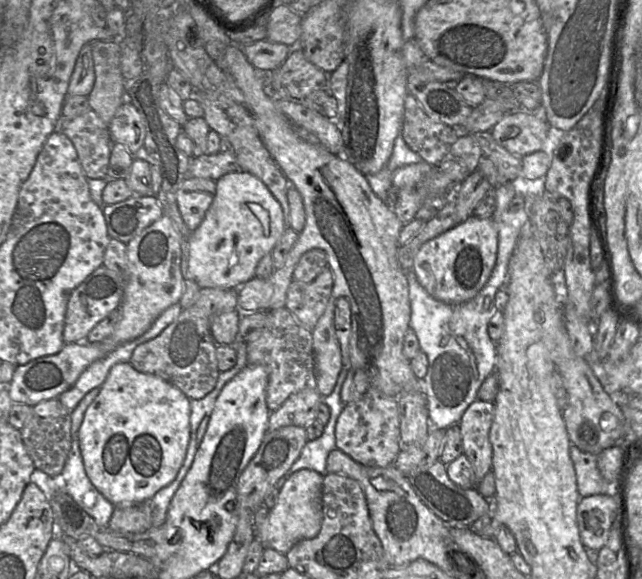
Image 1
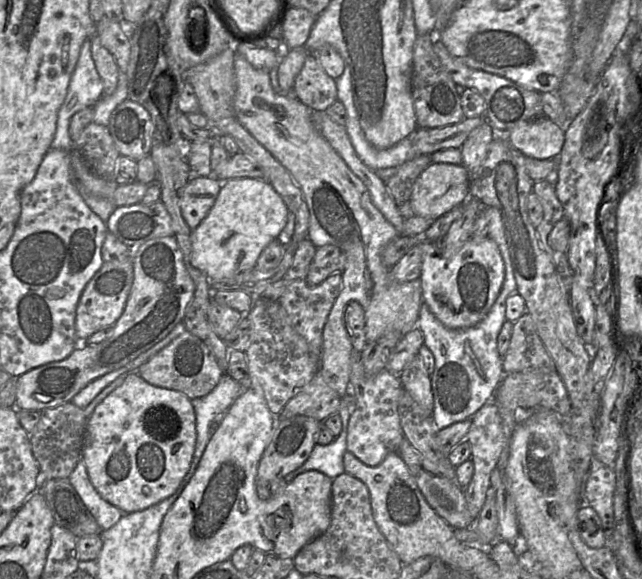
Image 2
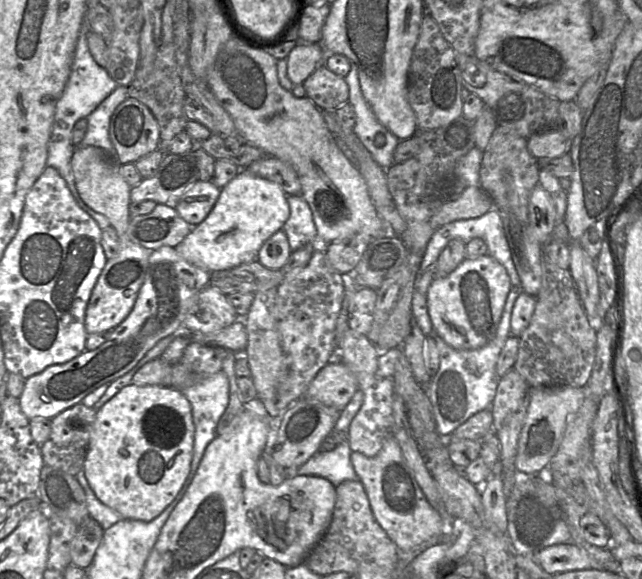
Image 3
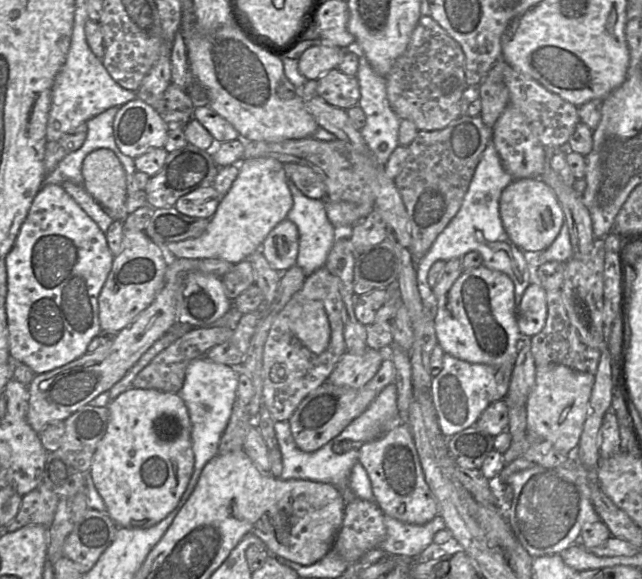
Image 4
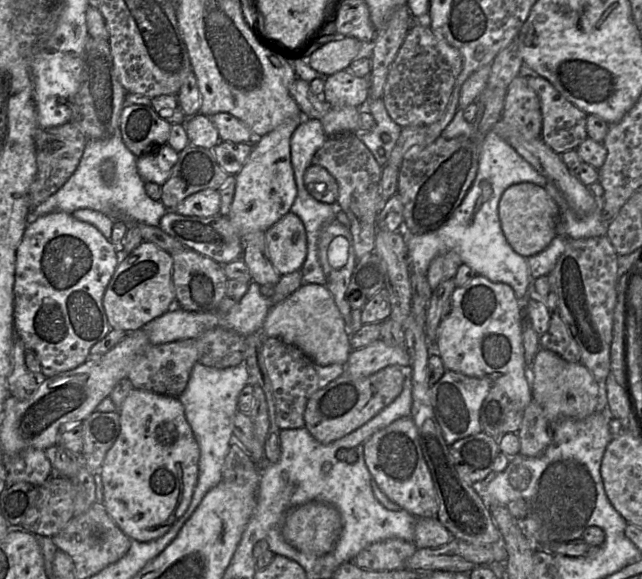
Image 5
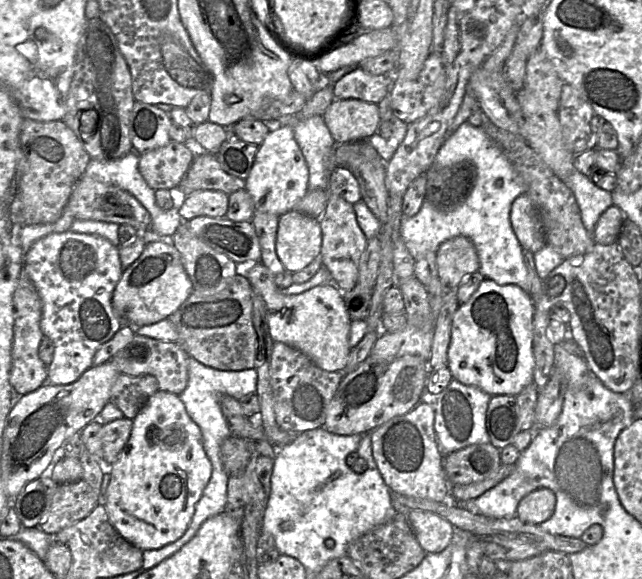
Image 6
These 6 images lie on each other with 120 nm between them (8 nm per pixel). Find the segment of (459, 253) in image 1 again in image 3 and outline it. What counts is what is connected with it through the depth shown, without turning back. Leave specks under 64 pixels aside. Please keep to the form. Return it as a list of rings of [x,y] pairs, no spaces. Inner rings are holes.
[[[486,254],[475,259],[465,258],[447,276],[435,276],[428,288],[426,297],[433,332],[455,349],[485,346],[496,334],[509,289],[509,276],[493,257]]]

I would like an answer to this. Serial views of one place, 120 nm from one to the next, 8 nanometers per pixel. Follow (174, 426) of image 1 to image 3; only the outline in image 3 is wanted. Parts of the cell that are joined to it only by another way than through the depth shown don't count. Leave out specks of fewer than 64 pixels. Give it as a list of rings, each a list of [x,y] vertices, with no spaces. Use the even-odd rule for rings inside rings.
[[[130,383],[96,411],[83,465],[88,483],[97,498],[124,519],[151,521],[174,500],[190,472],[194,433],[191,405],[181,390]]]

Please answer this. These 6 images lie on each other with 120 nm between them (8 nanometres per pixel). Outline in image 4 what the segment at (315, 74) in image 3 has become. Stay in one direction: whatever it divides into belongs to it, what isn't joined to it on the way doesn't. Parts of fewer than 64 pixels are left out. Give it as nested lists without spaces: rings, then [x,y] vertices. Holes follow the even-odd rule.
[[[335,68],[319,77],[317,83],[316,93],[327,103],[344,110],[358,105],[361,93],[356,76]]]

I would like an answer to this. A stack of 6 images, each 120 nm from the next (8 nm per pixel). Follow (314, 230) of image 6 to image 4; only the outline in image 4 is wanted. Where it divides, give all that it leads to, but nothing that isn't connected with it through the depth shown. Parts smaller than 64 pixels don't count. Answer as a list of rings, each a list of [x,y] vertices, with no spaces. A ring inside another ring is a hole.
[[[285,219],[265,238],[260,248],[270,266],[283,273],[297,264],[299,231],[297,226]]]

